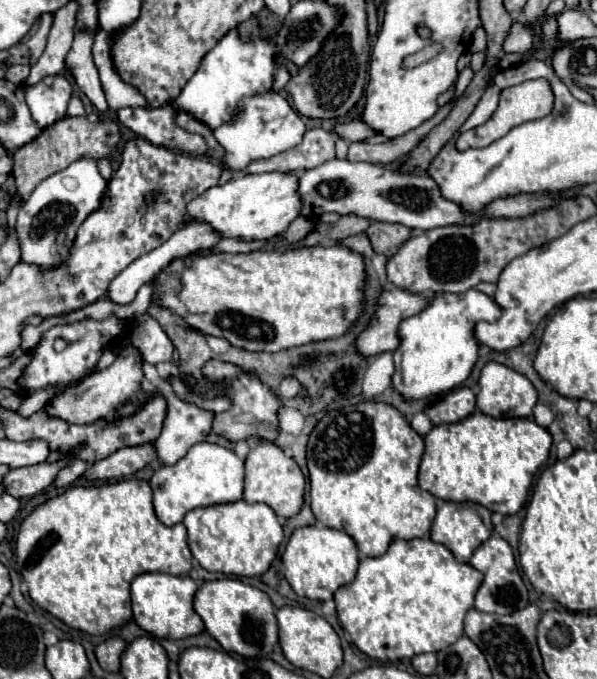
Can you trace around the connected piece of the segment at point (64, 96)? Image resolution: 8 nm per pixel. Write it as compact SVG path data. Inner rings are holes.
M46 76L38 84L26 88L26 102L34 122L46 128L66 118L66 108L72 98L72 86L66 76Z

